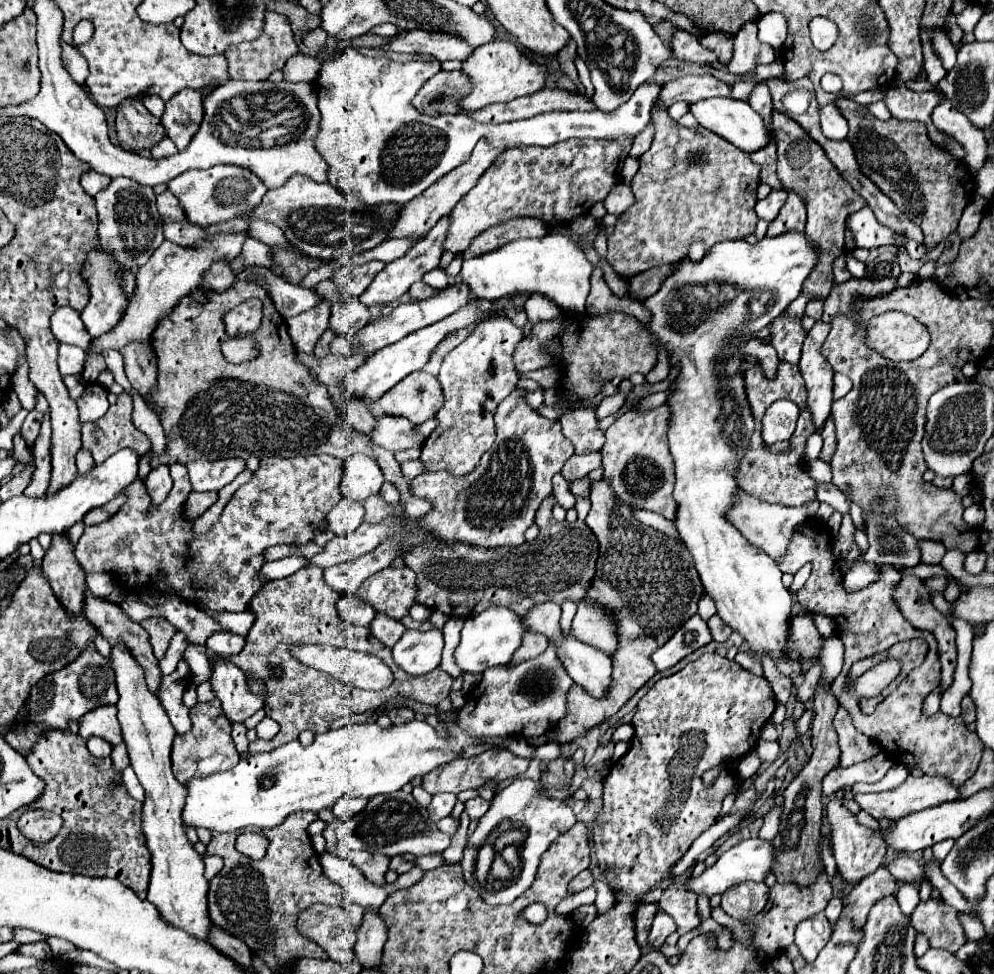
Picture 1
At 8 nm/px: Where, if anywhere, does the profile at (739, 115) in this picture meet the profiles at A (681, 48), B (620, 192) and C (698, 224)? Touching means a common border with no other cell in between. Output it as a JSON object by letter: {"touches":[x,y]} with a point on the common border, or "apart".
{"A":"apart","B":"apart","C":{"touches":[724,138]}}

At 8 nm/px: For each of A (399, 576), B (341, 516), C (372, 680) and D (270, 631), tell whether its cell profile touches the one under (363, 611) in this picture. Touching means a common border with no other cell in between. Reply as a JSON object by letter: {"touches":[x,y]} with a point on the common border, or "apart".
{"A":{"touches":[362,600]},"B":"apart","C":"apart","D":{"touches":[346,621]}}

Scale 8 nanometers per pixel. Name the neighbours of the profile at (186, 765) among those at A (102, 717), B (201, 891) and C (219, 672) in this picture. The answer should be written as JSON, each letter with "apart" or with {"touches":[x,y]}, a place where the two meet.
{"A":"apart","B":{"touches":[170,761]},"C":{"touches":[222,710]}}

